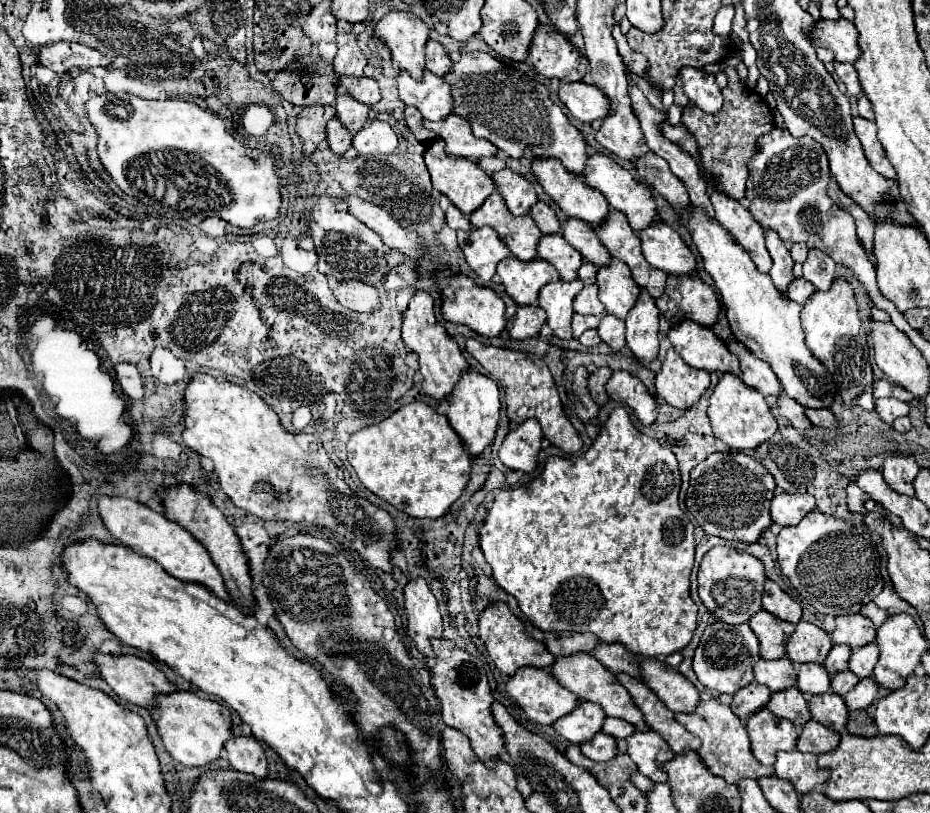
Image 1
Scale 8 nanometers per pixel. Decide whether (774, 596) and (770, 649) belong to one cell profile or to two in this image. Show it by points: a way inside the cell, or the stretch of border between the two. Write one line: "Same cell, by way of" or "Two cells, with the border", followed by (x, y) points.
Two cells, with the border (762, 608), (783, 621), (796, 624)

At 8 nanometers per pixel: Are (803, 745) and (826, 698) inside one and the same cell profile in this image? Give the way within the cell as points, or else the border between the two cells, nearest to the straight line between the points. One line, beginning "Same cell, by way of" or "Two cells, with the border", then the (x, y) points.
Two cells, with the border (812, 718), (815, 721), (821, 723), (821, 725), (825, 725), (825, 727), (833, 729), (833, 731), (842, 734)

